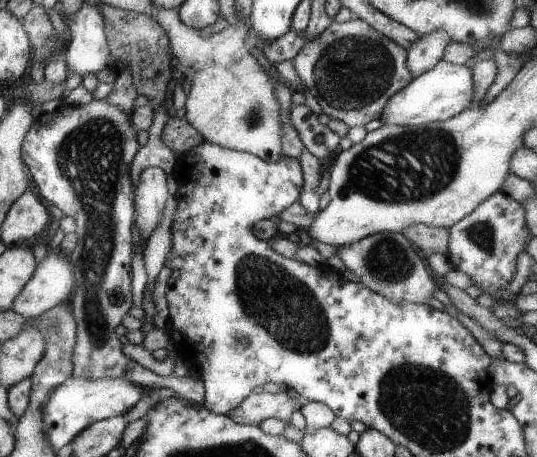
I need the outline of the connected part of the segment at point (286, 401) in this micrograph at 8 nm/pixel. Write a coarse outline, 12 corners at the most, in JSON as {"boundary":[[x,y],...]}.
{"boundary":[[252,393],[230,415],[258,425],[269,418],[290,424],[302,397]]}

